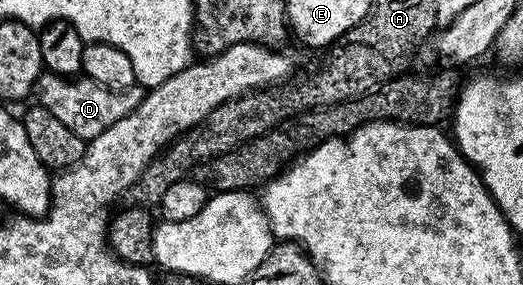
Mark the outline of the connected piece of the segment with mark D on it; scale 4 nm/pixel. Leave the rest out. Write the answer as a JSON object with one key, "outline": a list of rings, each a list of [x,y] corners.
{"outline":[[[42,74],[36,85],[37,103],[64,122],[72,134],[87,142],[103,134],[120,118],[132,114],[144,100],[145,93],[146,90],[139,84],[129,87],[125,92],[113,92],[89,78],[67,78],[53,74]]]}

